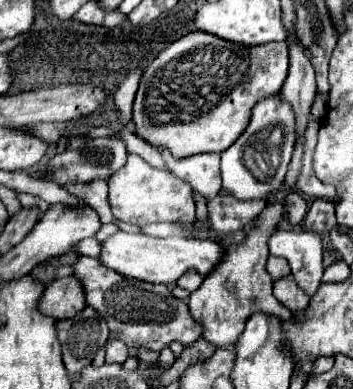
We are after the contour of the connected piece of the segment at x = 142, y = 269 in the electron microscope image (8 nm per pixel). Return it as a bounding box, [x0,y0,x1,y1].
[100,230,224,284]

